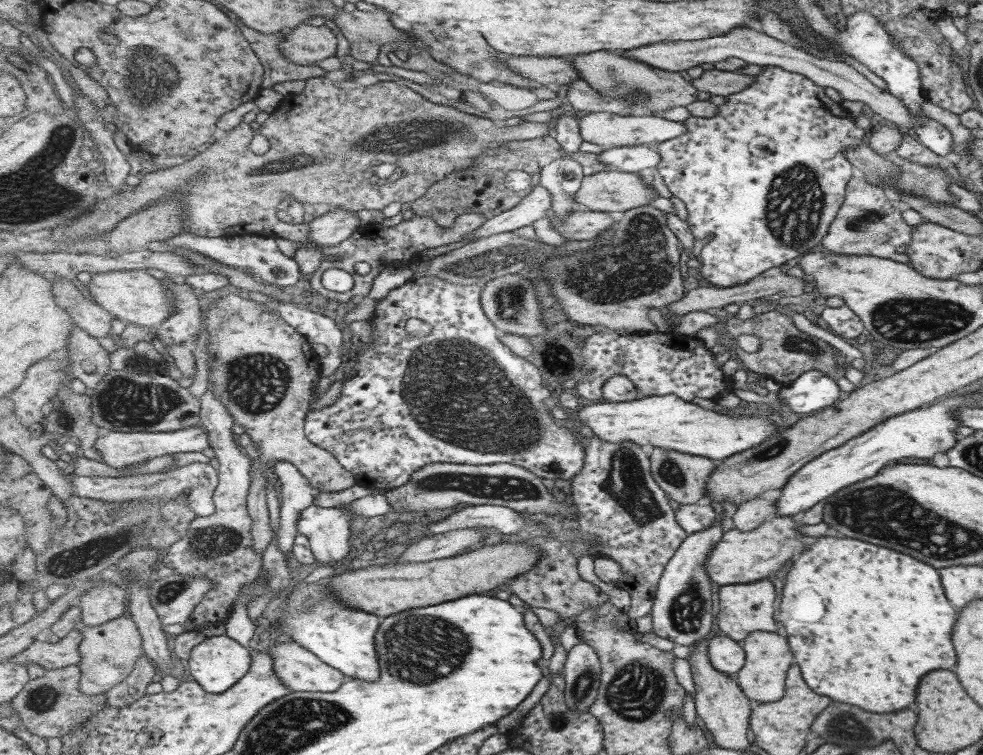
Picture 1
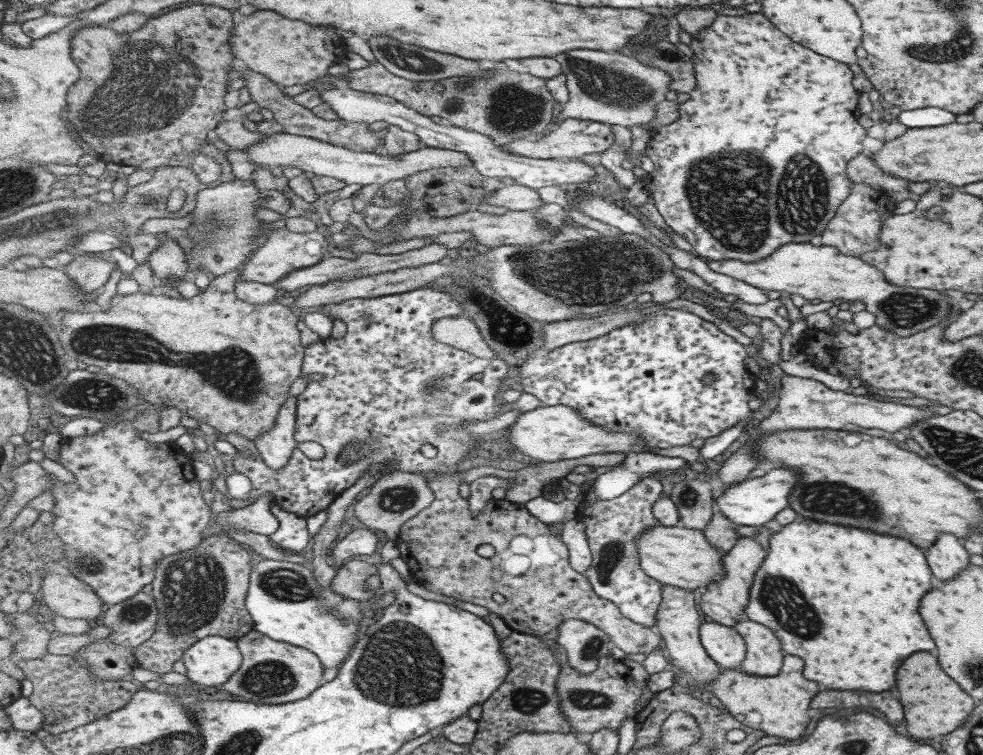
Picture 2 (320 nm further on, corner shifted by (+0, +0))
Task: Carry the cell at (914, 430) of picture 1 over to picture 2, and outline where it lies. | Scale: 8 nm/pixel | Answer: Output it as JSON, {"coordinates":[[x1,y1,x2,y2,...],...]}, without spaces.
{"coordinates":[[773,468,765,476,747,479,734,485,727,485,721,493,712,498,719,508,718,512,730,518,737,526,763,526,773,520,779,511,787,508,787,492,797,482,797,474,785,468]]}

